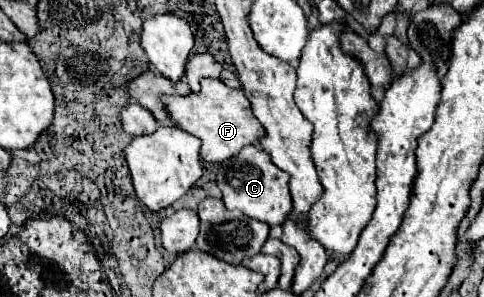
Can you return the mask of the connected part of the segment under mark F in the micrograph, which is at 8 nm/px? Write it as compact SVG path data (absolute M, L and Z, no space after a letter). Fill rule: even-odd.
M193 54L187 60L187 70L183 80L191 86L191 94L187 96L163 96L161 102L173 120L173 124L197 138L201 138L201 158L205 162L225 162L235 156L243 146L255 144L259 136L263 136L263 126L255 120L249 100L245 98L243 90L227 88L219 78L223 66L215 62L211 54ZM201 78L201 90L199 90Z

